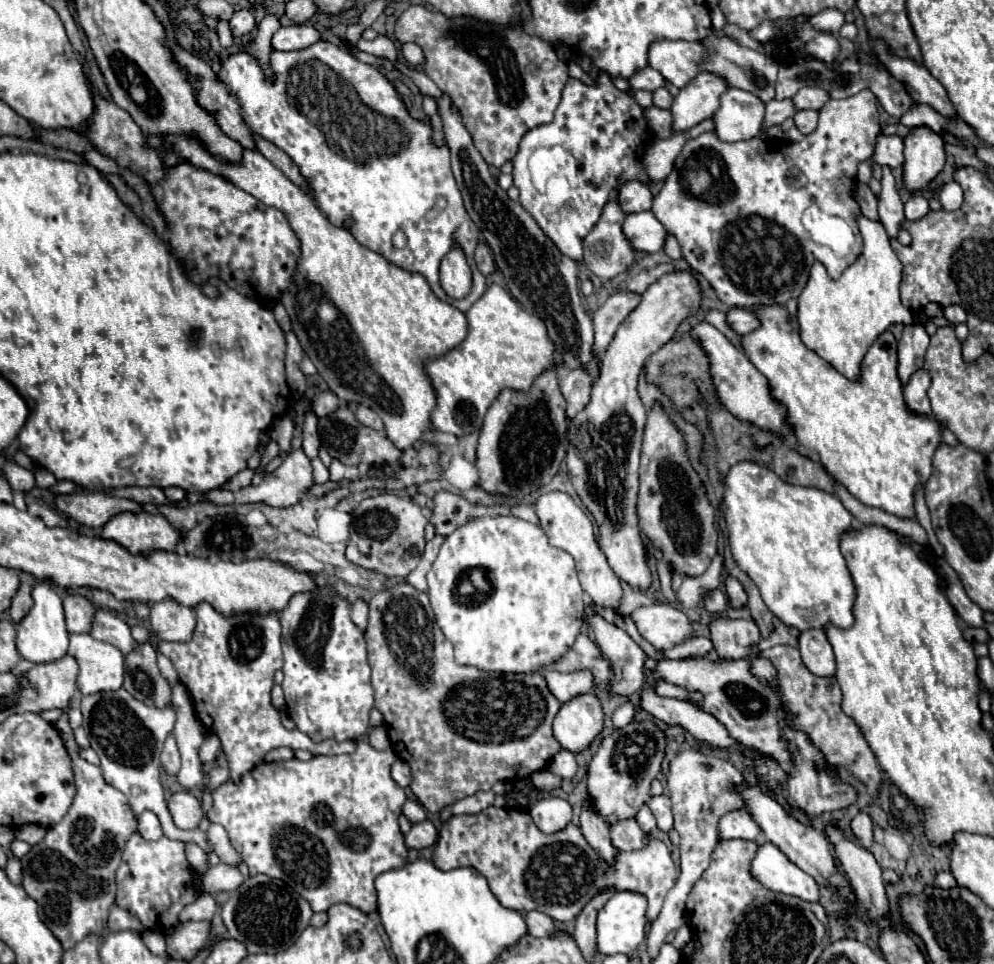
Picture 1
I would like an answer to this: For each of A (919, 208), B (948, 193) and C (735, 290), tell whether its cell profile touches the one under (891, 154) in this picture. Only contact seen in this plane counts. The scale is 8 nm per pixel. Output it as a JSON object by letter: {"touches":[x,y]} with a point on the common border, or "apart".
{"A":"apart","B":"apart","C":{"touches":[874,144]}}

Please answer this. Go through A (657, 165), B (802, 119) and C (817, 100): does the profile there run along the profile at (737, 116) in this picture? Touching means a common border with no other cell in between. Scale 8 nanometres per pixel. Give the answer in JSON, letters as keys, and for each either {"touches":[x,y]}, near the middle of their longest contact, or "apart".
{"A":{"touches":[714,123]},"B":"apart","C":"apart"}

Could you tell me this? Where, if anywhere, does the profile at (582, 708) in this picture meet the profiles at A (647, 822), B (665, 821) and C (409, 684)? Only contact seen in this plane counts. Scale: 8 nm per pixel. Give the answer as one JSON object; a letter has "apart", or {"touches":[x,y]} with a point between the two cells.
{"A":"apart","B":"apart","C":{"touches":[551,728]}}

